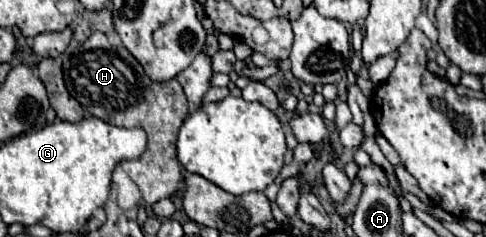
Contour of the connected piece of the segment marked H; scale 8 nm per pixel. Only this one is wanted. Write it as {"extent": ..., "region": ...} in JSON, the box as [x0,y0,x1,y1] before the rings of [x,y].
{"extent":[63,33,189,205],"region":[[[93,33],[85,43],[77,45],[69,57],[63,59],[63,77],[65,77],[67,91],[71,91],[71,95],[81,103],[81,107],[85,109],[87,115],[99,117],[99,119],[103,119],[111,125],[117,125],[117,127],[143,127],[147,131],[147,149],[145,149],[145,153],[139,159],[123,161],[121,167],[131,177],[131,181],[139,187],[141,197],[149,205],[153,205],[161,199],[173,197],[177,193],[177,185],[185,179],[183,173],[181,173],[181,165],[177,161],[175,141],[177,141],[179,127],[183,125],[185,117],[189,115],[187,99],[185,99],[183,87],[179,85],[179,81],[177,79],[169,79],[165,83],[151,81],[147,77],[147,73],[143,71],[141,63],[127,51],[127,47],[123,47],[121,43],[117,43],[117,45],[109,43],[109,39],[103,33]]]}

